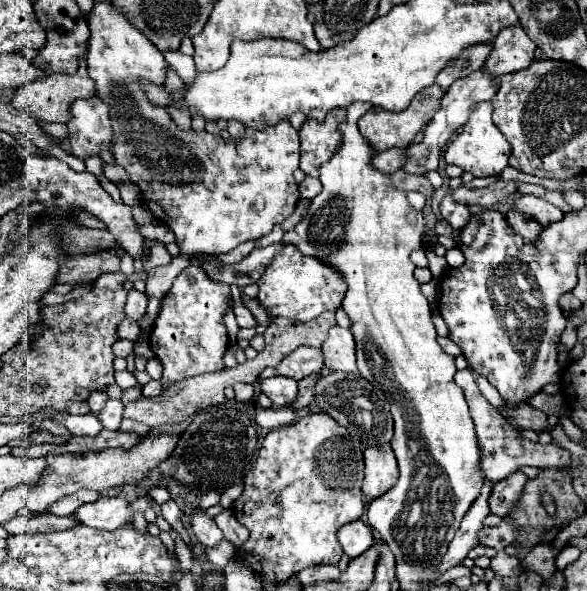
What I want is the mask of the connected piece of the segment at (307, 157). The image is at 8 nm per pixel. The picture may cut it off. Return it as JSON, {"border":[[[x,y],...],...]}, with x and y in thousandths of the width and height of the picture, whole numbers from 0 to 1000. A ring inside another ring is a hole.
{"border":[[[567,183],[560,186],[554,206],[533,206],[520,203],[520,210],[509,220],[513,234],[513,288],[540,301],[543,284],[567,264],[581,240],[578,210],[588,203],[588,183]]]}

